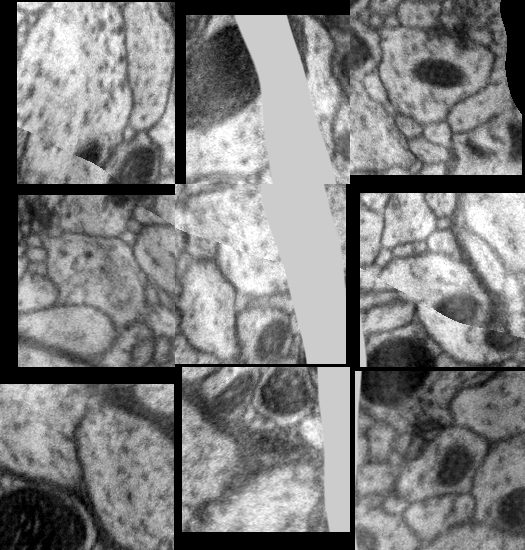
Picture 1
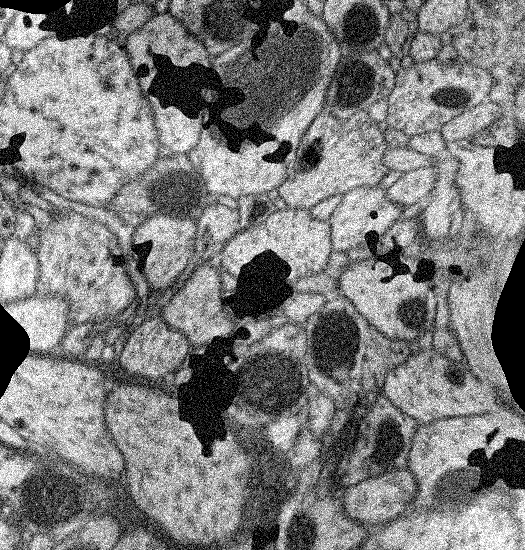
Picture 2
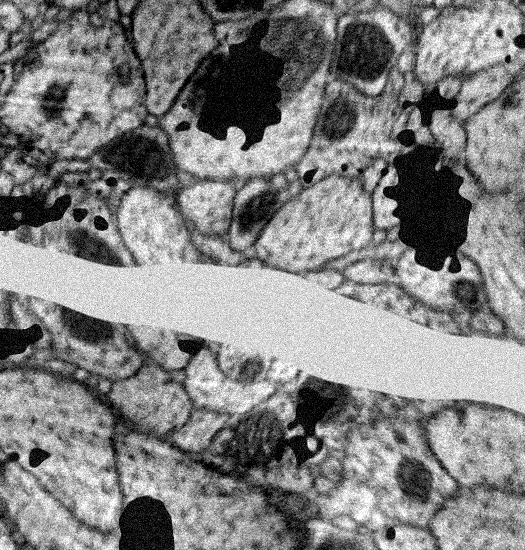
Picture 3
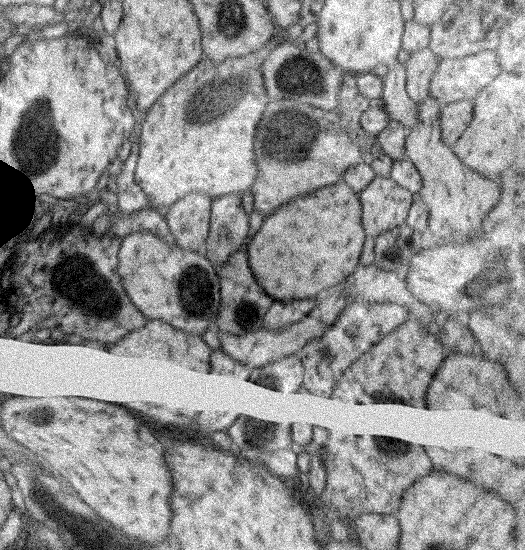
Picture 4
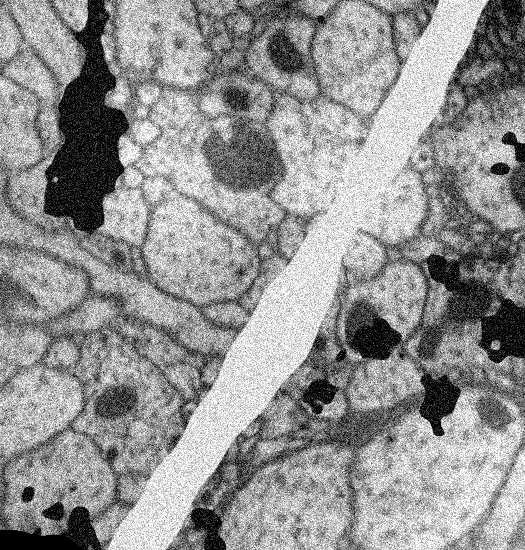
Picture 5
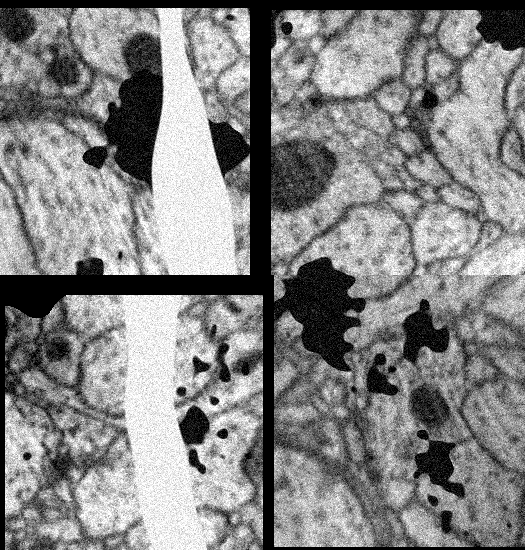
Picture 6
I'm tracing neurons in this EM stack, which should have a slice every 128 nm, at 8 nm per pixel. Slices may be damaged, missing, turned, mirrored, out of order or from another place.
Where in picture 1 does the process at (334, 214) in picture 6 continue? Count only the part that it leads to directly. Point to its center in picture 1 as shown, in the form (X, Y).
(353, 128)

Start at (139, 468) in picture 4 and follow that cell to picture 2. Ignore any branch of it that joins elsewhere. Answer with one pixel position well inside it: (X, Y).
(55, 405)

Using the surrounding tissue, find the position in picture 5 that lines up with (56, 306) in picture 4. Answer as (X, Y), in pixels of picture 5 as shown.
(470, 331)

